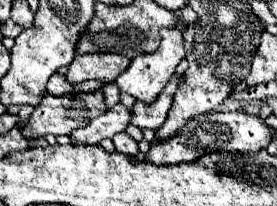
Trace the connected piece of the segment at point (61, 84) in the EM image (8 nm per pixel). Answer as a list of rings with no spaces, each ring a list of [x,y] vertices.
[[[55,72],[47,82],[47,92],[51,96],[65,96],[65,94],[77,94],[77,92],[93,92],[95,88],[101,88],[101,82],[83,82],[83,84],[71,84],[67,82],[65,74]]]

